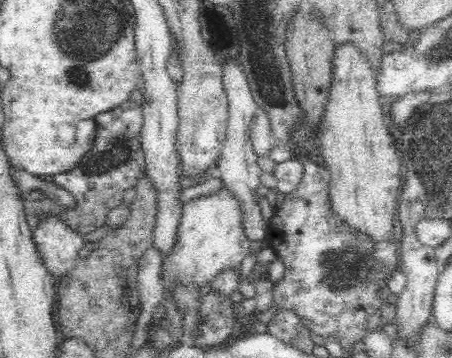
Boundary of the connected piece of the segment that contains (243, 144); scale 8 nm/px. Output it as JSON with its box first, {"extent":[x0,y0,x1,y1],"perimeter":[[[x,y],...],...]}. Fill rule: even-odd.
{"extent":[216,62,270,241],"perimeter":[[[228,62],[223,66],[224,87],[228,94],[230,121],[226,129],[225,142],[220,154],[216,172],[219,178],[223,180],[223,188],[234,196],[240,212],[240,224],[242,232],[248,238],[248,241],[264,241],[267,237],[267,229],[270,223],[262,218],[258,198],[262,195],[261,185],[262,168],[258,164],[259,157],[254,154],[252,144],[250,143],[249,130],[254,115],[259,107],[252,99],[252,92],[246,84],[246,78],[242,74],[241,66],[238,62]]]}

